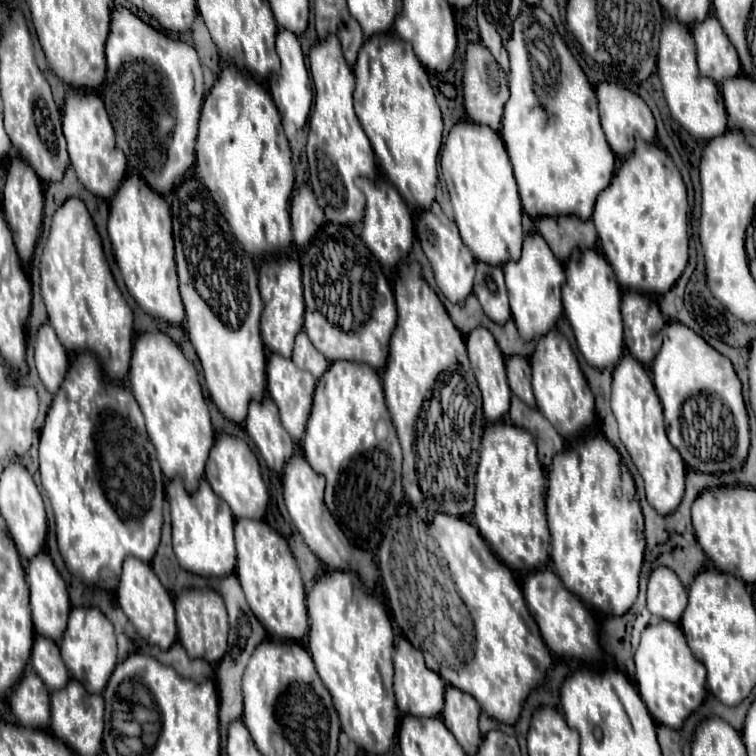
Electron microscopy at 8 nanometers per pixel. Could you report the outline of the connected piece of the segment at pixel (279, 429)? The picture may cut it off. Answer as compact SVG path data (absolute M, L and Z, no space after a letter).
M265 396L261 402L253 400L249 404L245 430L259 448L267 466L273 472L281 472L285 460L295 452L295 444L281 424L279 408L271 396Z

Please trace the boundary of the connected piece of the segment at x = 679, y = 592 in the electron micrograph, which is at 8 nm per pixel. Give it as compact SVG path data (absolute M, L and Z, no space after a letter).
M657 566L649 576L647 586L647 608L653 616L669 622L679 622L687 606L687 590L673 570Z

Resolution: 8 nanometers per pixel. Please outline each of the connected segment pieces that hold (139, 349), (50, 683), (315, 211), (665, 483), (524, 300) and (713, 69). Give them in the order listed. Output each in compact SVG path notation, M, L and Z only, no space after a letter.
M143 332L135 338L129 386L143 410L147 434L157 448L163 474L167 478L181 476L187 484L187 490L193 492L205 472L205 462L215 442L209 408L195 364L185 358L181 348L165 332Z
M45 636L35 638L31 666L39 674L39 678L47 684L47 688L51 692L63 688L69 680L69 672L61 660L59 646L51 638L45 638Z
M309 182L301 184L293 192L290 206L290 220L293 240L299 248L307 246L311 236L317 232L317 228L325 222L325 214L321 206L317 204L317 196Z
M625 354L621 362L613 370L613 390L611 390L611 408L619 424L619 436L625 448L629 450L633 462L637 464L643 480L649 504L657 512L673 512L683 498L685 474L687 466L679 456L677 448L669 442L665 422L663 422L663 406L655 392L653 380L647 370L635 360L635 356Z
M531 232L523 240L523 252L519 260L509 260L503 264L505 282L509 290L509 302L511 302L511 314L519 328L519 334L523 340L533 340L537 336L547 334L563 314L561 304L561 286L565 284L565 268L559 260L555 260L551 248L547 248L547 242L539 232Z
M713 14L703 22L695 22L691 32L697 44L697 60L703 76L709 76L719 84L723 78L741 72L739 56Z

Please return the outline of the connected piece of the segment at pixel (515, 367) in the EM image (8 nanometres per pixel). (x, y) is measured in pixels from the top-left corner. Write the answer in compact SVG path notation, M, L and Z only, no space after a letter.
M525 356L507 358L507 378L513 394L517 394L525 404L535 406L535 396L531 388L531 366Z

